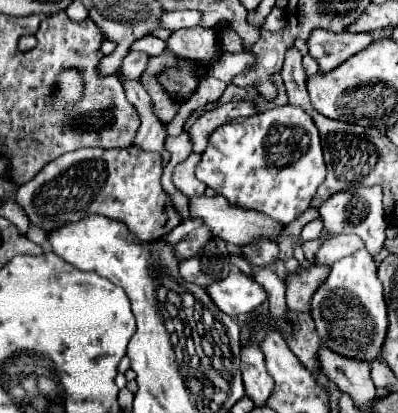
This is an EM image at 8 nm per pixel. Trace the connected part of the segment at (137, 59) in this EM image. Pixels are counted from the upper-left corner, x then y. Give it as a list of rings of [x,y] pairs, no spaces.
[[[129,50],[129,54],[123,58],[123,62],[115,74],[117,74],[119,82],[127,82],[127,80],[141,82],[141,76],[145,74],[147,64],[149,64],[149,56],[145,52]]]

